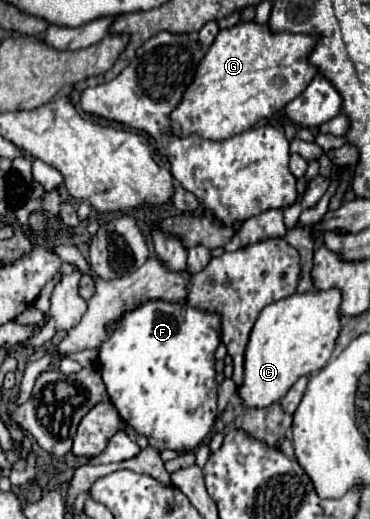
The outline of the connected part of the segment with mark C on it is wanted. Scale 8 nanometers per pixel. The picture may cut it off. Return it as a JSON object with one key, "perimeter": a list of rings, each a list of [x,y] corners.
{"perimeter":[[[336,289],[308,291],[308,293],[294,293],[288,299],[264,307],[264,311],[258,315],[252,327],[250,341],[244,355],[244,381],[238,387],[238,397],[244,405],[252,409],[264,409],[280,401],[286,395],[286,391],[298,381],[300,375],[310,375],[312,371],[320,371],[328,363],[334,351],[336,337],[340,333],[340,315],[338,315],[340,299],[342,299],[340,291]]]}

